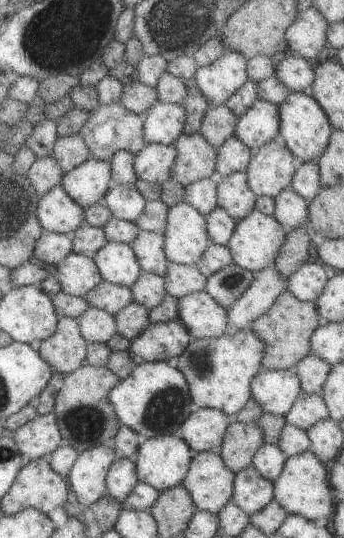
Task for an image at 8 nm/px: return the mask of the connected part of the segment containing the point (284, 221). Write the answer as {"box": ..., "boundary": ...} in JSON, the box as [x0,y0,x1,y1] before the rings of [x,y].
{"box":[271,188,308,231],"boundary":[[[284,188],[273,197],[271,216],[282,226],[284,231],[306,225],[308,204],[290,188]]]}

